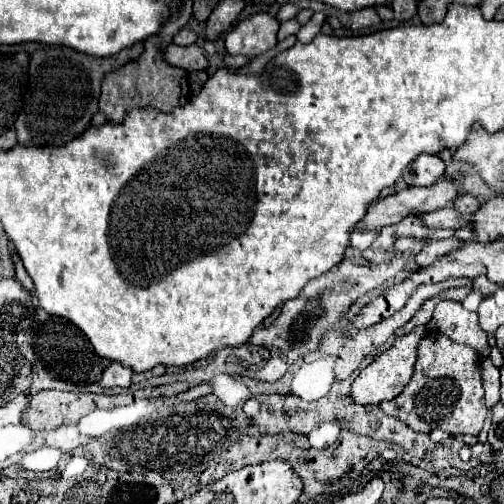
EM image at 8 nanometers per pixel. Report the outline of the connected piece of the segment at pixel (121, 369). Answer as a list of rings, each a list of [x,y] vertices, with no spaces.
[[[113,361],[105,371],[99,381],[101,387],[129,387],[131,385],[131,375],[133,371],[117,361]]]

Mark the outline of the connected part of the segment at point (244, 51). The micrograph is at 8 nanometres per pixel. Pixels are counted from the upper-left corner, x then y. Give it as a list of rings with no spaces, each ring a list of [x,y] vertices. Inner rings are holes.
[[[269,13],[251,15],[227,33],[225,47],[231,55],[257,57],[277,45],[277,29],[279,21]]]

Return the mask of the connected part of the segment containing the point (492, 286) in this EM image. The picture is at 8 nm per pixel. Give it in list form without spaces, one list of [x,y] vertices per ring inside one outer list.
[[[475,277],[471,287],[473,287],[475,291],[479,291],[483,297],[487,297],[487,295],[493,295],[493,293],[495,293],[495,289],[497,289],[497,283],[489,281],[487,277]]]

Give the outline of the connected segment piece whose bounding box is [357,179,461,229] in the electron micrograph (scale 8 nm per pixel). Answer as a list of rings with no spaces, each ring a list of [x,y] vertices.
[[[441,179],[429,187],[407,187],[395,195],[375,201],[371,209],[367,209],[367,215],[359,221],[357,229],[381,229],[385,225],[399,223],[407,215],[447,207],[459,193],[455,179]]]

